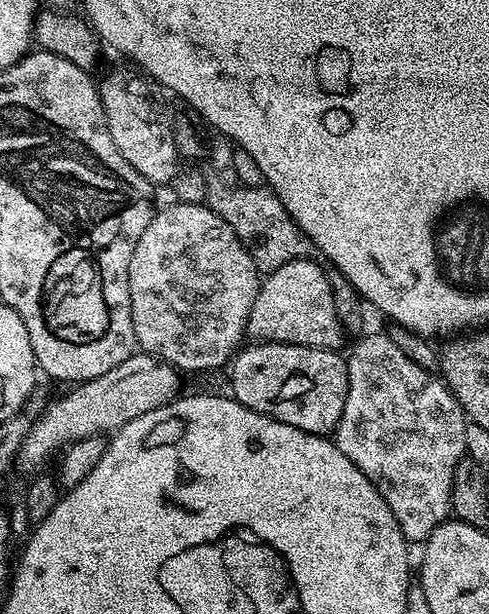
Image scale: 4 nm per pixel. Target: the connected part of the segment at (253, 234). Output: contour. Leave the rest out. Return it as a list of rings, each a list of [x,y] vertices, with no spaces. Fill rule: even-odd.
[[[210,174],[204,180],[204,200],[216,215],[232,226],[242,245],[250,252],[259,273],[275,272],[288,262],[315,255],[315,241],[303,234],[300,226],[296,226],[288,210],[284,210],[280,198],[268,186],[235,186],[226,184],[216,174]]]

